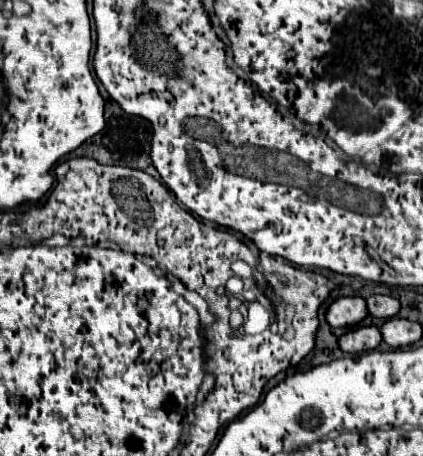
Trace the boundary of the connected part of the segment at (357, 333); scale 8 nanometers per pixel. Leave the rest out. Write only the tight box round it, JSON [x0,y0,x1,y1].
[339,326,381,354]

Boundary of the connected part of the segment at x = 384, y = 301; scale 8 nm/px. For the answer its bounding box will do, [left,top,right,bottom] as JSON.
[365,296,399,318]

